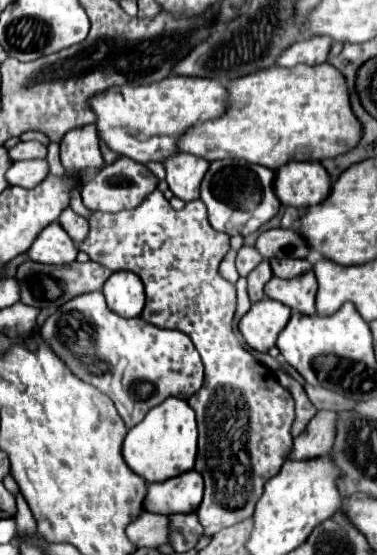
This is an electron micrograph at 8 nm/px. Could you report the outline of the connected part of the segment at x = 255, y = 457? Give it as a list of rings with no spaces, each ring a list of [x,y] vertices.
[[[156,189],[136,209],[120,213],[94,211],[88,217],[88,223],[90,235],[84,243],[78,245],[78,249],[86,251],[92,261],[108,267],[110,271],[134,271],[146,287],[146,307],[142,311],[142,319],[162,329],[178,329],[186,333],[202,357],[204,385],[196,395],[190,397],[188,403],[196,413],[200,433],[194,469],[200,471],[206,487],[204,499],[196,513],[204,533],[212,537],[220,529],[240,523],[254,513],[256,501],[264,493],[264,483],[274,477],[282,463],[288,459],[288,451],[292,451],[290,425],[294,421],[294,399],[282,385],[278,385],[278,379],[270,369],[266,369],[266,365],[242,349],[236,335],[232,333],[236,289],[218,275],[218,265],[230,249],[230,237],[226,233],[218,233],[208,223],[202,199],[186,203],[182,211],[174,211],[166,197]]]

